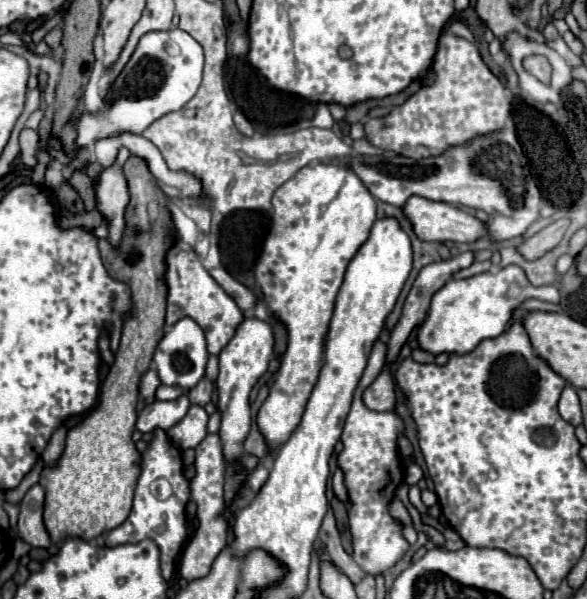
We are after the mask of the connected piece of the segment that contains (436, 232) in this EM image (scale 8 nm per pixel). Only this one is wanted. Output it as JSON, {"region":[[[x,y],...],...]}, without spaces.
{"region":[[[412,195],[406,205],[404,205],[404,213],[406,217],[412,221],[414,233],[422,239],[422,241],[452,241],[452,243],[474,243],[480,237],[488,235],[488,223],[480,221],[478,217],[458,209],[456,205],[450,203],[442,203],[442,201],[432,201],[426,197],[418,197]]]}

